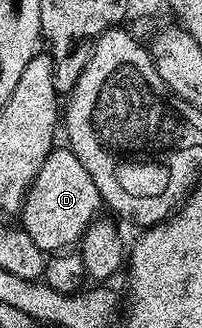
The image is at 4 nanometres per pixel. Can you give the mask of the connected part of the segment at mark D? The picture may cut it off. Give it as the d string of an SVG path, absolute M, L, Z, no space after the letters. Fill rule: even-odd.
M56 146L42 162L34 182L28 188L18 220L24 232L34 238L34 246L46 254L56 254L79 245L84 231L101 215L100 208L100 191L98 186L94 186L94 178L90 178L86 166L78 162L71 148Z

